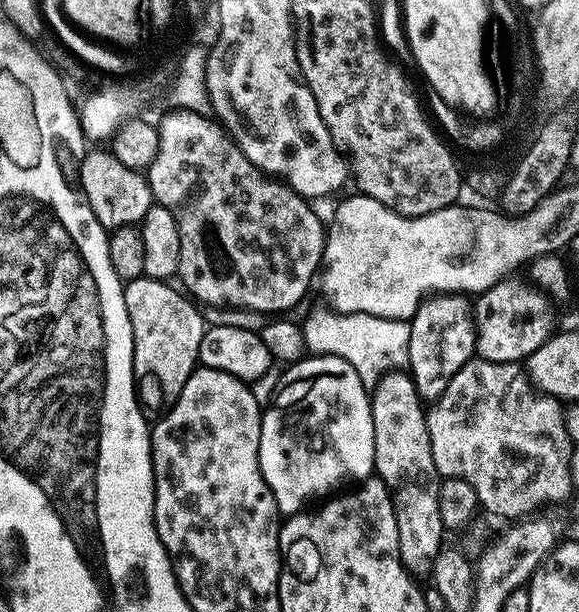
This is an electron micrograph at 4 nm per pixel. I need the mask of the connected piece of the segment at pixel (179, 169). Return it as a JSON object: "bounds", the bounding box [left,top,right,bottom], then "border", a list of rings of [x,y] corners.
{"bounds":[145,109,325,316],"border":[[[172,109],[165,114],[167,115],[160,122],[157,122],[159,132],[157,156],[147,167],[145,177],[147,183],[151,185],[152,199],[158,205],[169,208],[169,212],[173,212],[173,220],[177,220],[177,228],[181,232],[181,264],[179,265],[177,278],[178,281],[183,281],[181,283],[182,289],[199,304],[204,304],[203,302],[229,302],[237,306],[248,306],[251,310],[260,310],[263,314],[271,314],[267,316],[279,316],[284,313],[282,310],[293,309],[306,296],[311,281],[314,278],[316,281],[317,275],[320,273],[325,245],[325,222],[322,222],[311,211],[312,203],[308,199],[302,198],[286,182],[276,180],[254,166],[245,156],[245,152],[235,143],[234,138],[214,117],[180,109]]]}

